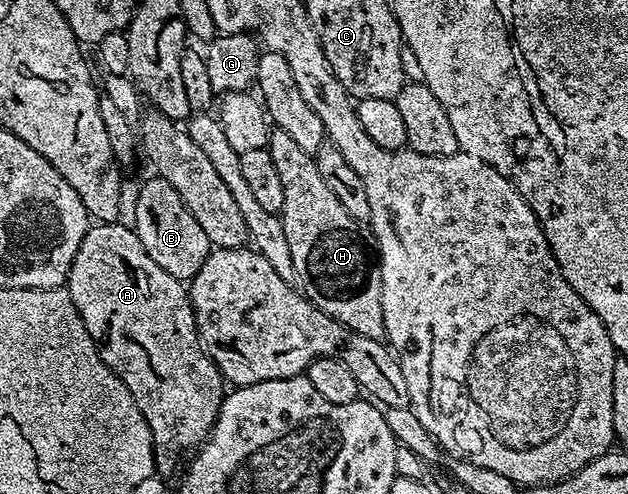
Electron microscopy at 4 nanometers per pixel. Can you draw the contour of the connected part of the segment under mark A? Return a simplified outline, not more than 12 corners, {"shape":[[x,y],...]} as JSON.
{"shape":[[88,226],[67,274],[149,425],[158,474],[210,435],[224,377],[184,280]]}

